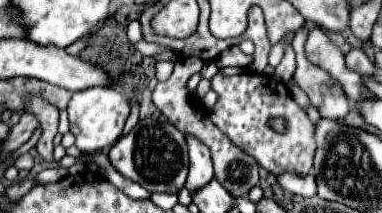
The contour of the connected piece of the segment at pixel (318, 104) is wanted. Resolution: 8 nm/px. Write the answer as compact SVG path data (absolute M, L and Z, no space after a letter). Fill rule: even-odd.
M301 26L292 42L296 54L296 72L294 72L292 84L298 84L308 94L312 106L320 112L320 116L342 120L348 114L348 106L350 106L348 96L336 78L332 78L326 70L306 60L304 46L307 35L308 31Z

